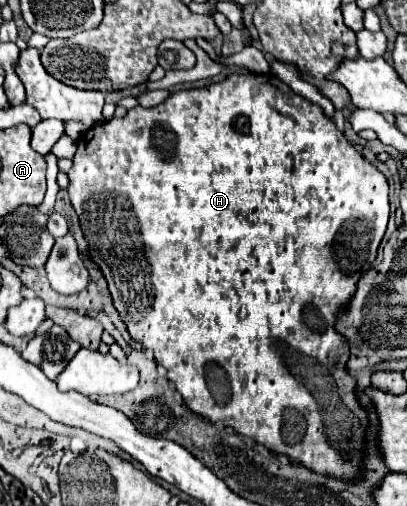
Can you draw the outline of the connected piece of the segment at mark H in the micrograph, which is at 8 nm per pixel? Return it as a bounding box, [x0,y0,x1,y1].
[68,73,390,479]

